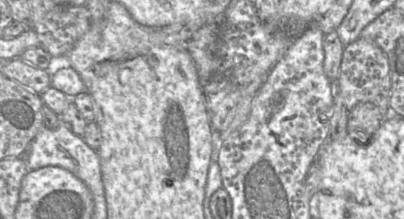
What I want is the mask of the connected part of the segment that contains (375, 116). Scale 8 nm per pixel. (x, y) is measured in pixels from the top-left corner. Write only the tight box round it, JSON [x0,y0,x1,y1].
[347,102,385,144]

